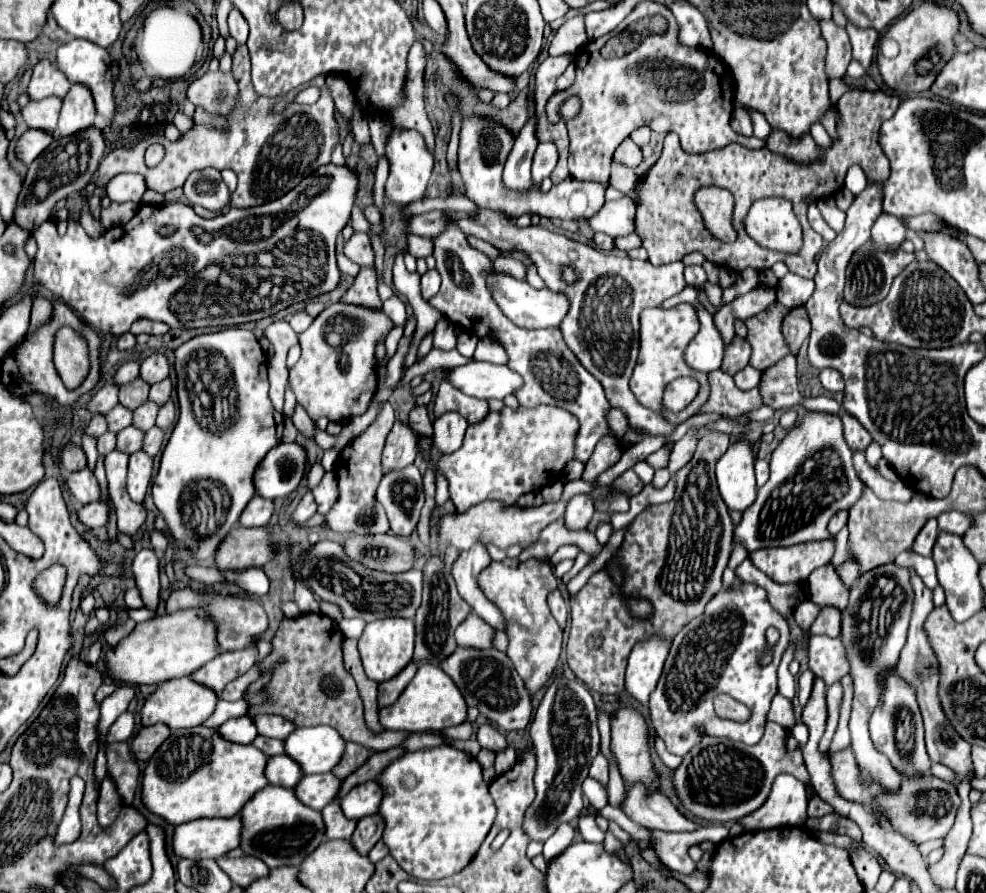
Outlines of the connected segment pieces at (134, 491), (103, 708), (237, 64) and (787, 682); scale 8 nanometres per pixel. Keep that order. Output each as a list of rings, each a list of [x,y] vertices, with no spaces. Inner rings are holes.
[[[138,450],[130,456],[130,464],[128,464],[128,494],[134,502],[142,504],[148,484],[152,478],[152,458]]]
[[[120,686],[114,694],[110,694],[108,698],[104,698],[104,702],[100,704],[100,712],[102,712],[102,720],[100,720],[100,730],[102,730],[102,736],[100,736],[100,742],[104,744],[104,738],[106,738],[106,732],[108,728],[112,726],[112,722],[122,714],[126,712],[130,700],[134,698],[134,690],[130,686]]]
[[[246,44],[236,46],[232,54],[232,72],[240,86],[240,104],[228,120],[212,118],[202,108],[196,108],[194,118],[192,118],[194,128],[184,132],[180,140],[170,142],[164,136],[150,136],[138,142],[130,150],[126,148],[112,150],[98,168],[96,186],[98,188],[106,186],[120,172],[136,172],[146,178],[148,188],[166,194],[172,188],[180,188],[186,176],[196,170],[230,168],[238,176],[236,196],[232,198],[232,204],[236,208],[250,208],[250,206],[260,206],[260,204],[266,204],[284,196],[296,184],[300,184],[300,180],[316,172],[316,168],[330,164],[332,148],[338,142],[338,122],[334,118],[334,100],[326,84],[328,74],[314,78],[314,86],[322,90],[322,96],[316,104],[312,106],[294,104],[292,100],[300,90],[292,90],[282,98],[288,102],[288,108],[282,114],[272,114],[270,108],[276,102],[280,102],[280,98],[264,98],[254,92],[252,82],[250,82],[250,58],[248,58]],[[156,142],[164,146],[166,156],[158,166],[146,168],[144,152],[150,144],[156,144]]]
[[[790,644],[788,652],[784,654],[782,664],[780,664],[780,668],[778,668],[778,680],[780,680],[780,688],[778,688],[778,692],[780,692],[784,698],[788,698],[790,702],[794,700],[794,694],[796,694],[794,678],[792,678],[792,674],[788,672],[788,664],[790,664],[790,660],[794,658],[794,656],[792,656],[792,652],[794,652],[794,648],[792,648],[792,644]]]

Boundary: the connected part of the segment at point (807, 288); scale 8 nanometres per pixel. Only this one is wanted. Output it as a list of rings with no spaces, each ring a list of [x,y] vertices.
[[[788,272],[776,286],[776,302],[786,308],[804,306],[814,292],[814,280],[806,280],[798,274]]]

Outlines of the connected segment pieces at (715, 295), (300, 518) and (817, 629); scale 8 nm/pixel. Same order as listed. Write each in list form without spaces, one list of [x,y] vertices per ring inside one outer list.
[[[706,282],[706,284],[704,284],[704,294],[706,294],[706,298],[708,298],[710,304],[714,304],[716,308],[722,306],[722,304],[720,304],[720,296],[722,296],[722,288],[720,288],[720,286],[712,286],[710,282]]]
[[[308,492],[308,494],[300,500],[298,508],[294,510],[294,522],[296,522],[296,524],[302,524],[302,522],[310,520],[314,514],[316,514],[316,502],[314,502],[312,492]]]
[[[824,608],[816,622],[812,624],[812,634],[828,634],[832,638],[840,636],[842,612],[838,608]]]

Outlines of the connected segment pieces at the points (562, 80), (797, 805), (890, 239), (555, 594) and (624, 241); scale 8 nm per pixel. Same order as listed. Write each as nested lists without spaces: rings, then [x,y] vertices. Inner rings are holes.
[[[571,63],[568,68],[566,68],[564,74],[556,80],[556,89],[560,91],[570,87],[574,83],[575,75],[576,67],[574,63]]]
[[[780,774],[772,784],[768,800],[752,814],[738,820],[746,830],[768,830],[780,826],[802,826],[806,822],[806,788],[794,776]]]
[[[884,212],[872,226],[872,242],[878,250],[896,250],[906,240],[906,232],[908,224],[904,218]]]
[[[558,588],[550,592],[550,612],[556,618],[556,622],[564,628],[566,626],[566,618],[568,618],[568,608],[566,608],[566,602],[564,602],[564,598],[562,598]]]
[[[632,233],[624,238],[618,238],[616,240],[616,248],[618,250],[632,250],[639,248],[642,245],[641,239],[636,233]]]

